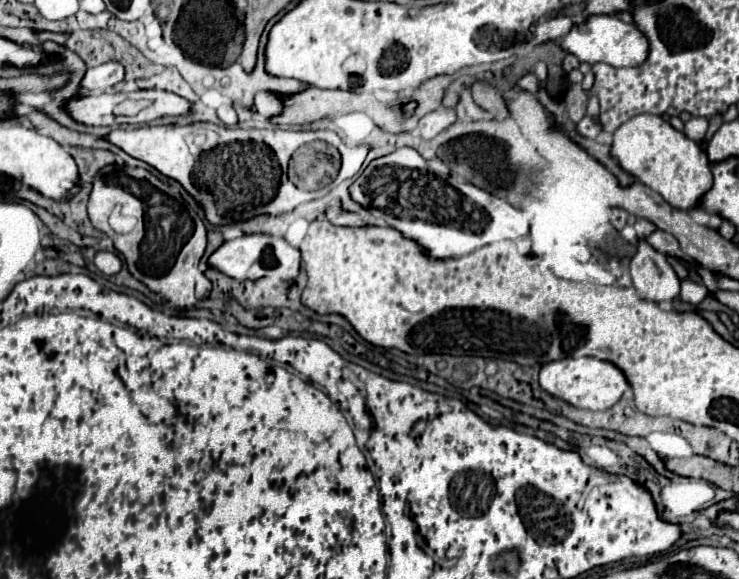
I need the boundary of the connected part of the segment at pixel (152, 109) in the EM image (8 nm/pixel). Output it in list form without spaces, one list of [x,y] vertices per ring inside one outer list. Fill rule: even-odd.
[[[148,90],[148,106],[142,108],[136,116],[118,116],[114,112],[114,124],[144,124],[162,116],[184,116],[190,112],[190,102],[178,94],[166,90]]]

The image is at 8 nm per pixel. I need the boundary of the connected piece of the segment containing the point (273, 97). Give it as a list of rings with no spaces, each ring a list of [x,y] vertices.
[[[258,92],[254,96],[254,108],[258,114],[266,116],[266,118],[274,118],[278,114],[282,114],[284,110],[284,100],[278,96],[278,94],[272,94],[272,92]]]

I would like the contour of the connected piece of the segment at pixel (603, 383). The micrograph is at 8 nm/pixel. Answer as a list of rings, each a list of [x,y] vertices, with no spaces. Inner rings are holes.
[[[566,356],[561,360],[554,360],[542,366],[540,370],[540,386],[552,394],[554,398],[560,398],[576,408],[586,408],[586,410],[608,410],[614,406],[620,396],[628,388],[628,380],[618,370],[614,364],[596,360],[596,358],[584,357],[575,358],[575,356]]]

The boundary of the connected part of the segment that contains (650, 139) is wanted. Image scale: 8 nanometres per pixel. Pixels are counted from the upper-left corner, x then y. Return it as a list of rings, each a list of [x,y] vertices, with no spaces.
[[[638,114],[636,118],[630,118],[620,128],[616,128],[612,138],[612,158],[616,158],[630,176],[658,192],[674,208],[690,210],[698,206],[700,196],[712,186],[708,156],[700,148],[700,142],[686,138],[660,116]]]

